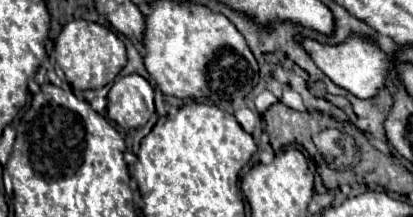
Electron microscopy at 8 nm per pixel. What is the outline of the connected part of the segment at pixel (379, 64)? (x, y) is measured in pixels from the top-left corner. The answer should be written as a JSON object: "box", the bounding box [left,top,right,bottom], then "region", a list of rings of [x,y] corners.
{"box":[302,36,396,98],"region":[[[350,36],[348,44],[338,44],[338,46],[324,46],[314,40],[302,40],[302,44],[304,44],[306,52],[312,56],[312,60],[316,62],[316,66],[334,84],[346,88],[348,92],[352,92],[358,98],[372,98],[378,92],[378,88],[384,86],[386,76],[388,76],[388,68],[390,68],[390,74],[396,74],[394,64],[388,62],[388,54],[382,52],[372,42],[364,40],[362,36]]]}

